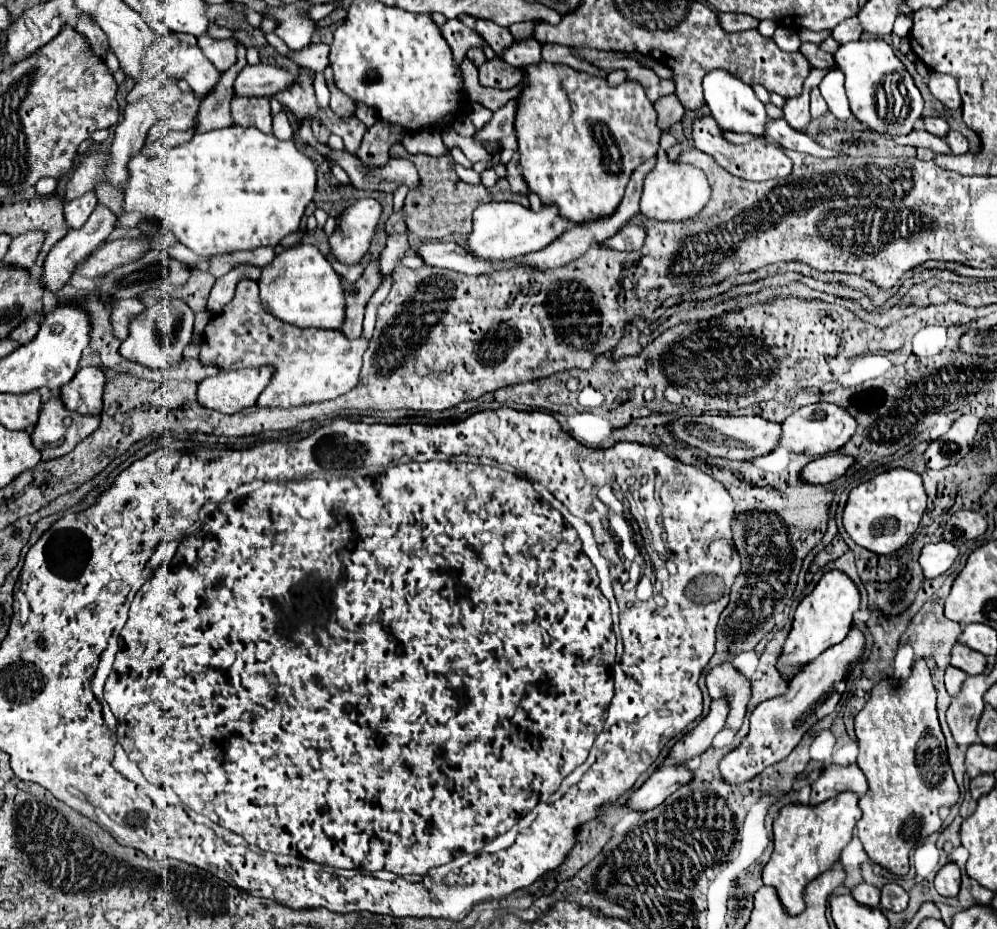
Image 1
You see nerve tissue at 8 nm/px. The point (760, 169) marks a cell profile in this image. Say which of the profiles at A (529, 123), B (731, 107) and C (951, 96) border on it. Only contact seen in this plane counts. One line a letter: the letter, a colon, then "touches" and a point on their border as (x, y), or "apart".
A: apart
B: touches (715, 122)
C: apart

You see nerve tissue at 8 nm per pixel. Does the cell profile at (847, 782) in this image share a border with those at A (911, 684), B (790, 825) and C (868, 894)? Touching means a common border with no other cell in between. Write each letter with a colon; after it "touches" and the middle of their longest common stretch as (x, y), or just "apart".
A: touches (865, 779)
B: touches (833, 797)
C: apart

